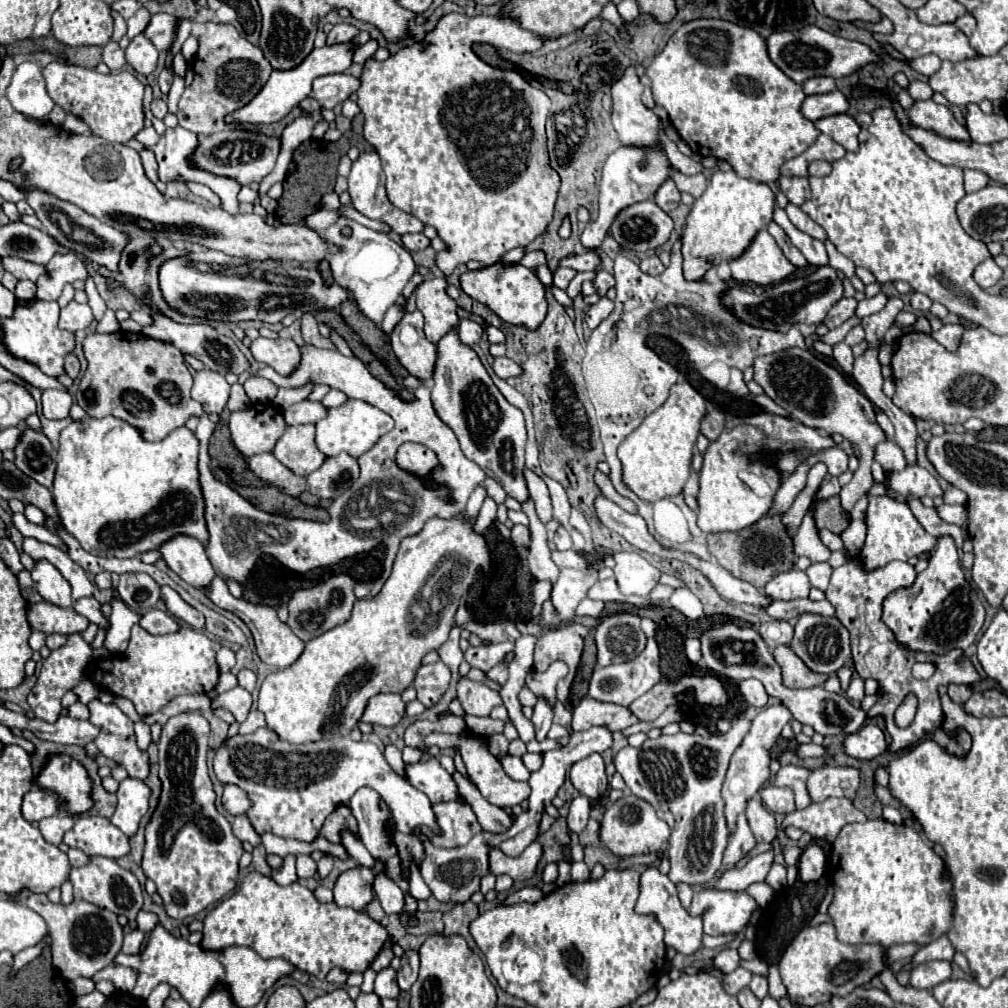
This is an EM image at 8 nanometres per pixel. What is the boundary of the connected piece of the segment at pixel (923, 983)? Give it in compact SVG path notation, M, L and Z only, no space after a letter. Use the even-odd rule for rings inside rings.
M929 961L911 971L911 985L915 989L933 989L947 979L951 979L949 961Z

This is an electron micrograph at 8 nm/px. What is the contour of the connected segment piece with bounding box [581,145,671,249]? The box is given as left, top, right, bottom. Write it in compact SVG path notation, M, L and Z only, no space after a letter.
M623 145L617 151L613 151L603 165L603 181L601 181L601 193L599 193L599 215L581 233L581 243L587 249L599 247L617 213L623 207L629 207L631 203L653 199L655 191L669 177L669 173L671 173L671 167L669 167L669 159L667 159L665 151L647 151L647 147L623 147Z

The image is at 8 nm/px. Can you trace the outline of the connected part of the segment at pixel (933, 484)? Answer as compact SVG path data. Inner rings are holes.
M907 465L903 471L887 473L887 483L895 493L903 497L907 495L919 495L919 497L943 495L937 479L919 465Z

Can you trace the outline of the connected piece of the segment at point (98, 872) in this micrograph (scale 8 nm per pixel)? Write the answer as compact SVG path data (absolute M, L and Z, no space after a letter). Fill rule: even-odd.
M91 857L91 861L83 867L71 869L71 883L75 901L87 901L101 909L109 909L117 915L125 915L129 919L125 933L131 933L137 929L137 913L142 910L144 904L143 890L137 877L131 871L121 869L117 863L111 863L111 859L105 857Z

